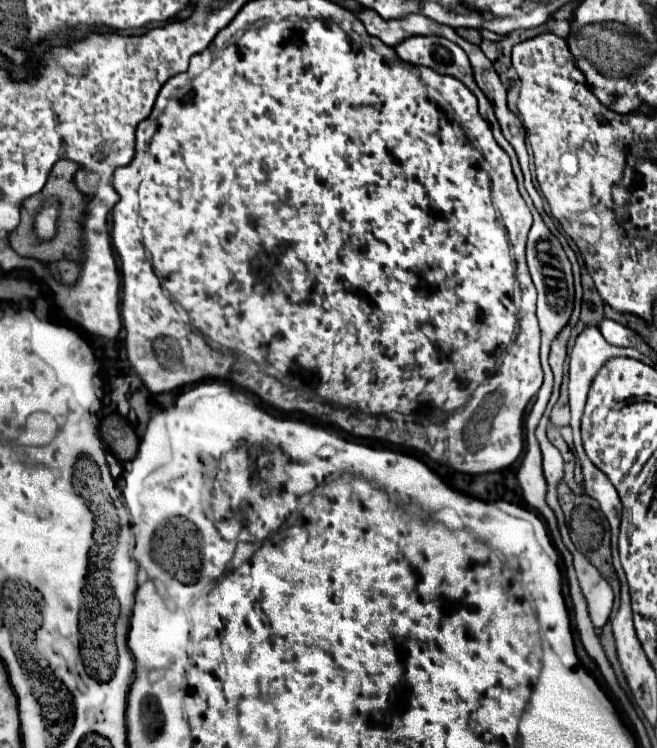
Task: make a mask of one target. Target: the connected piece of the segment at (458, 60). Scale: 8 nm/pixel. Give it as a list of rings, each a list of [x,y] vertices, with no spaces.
[[[415,35],[415,37],[409,37],[409,39],[401,41],[399,45],[395,45],[395,53],[397,53],[397,57],[399,57],[401,61],[405,61],[405,63],[423,65],[423,67],[429,67],[429,69],[433,69],[433,71],[437,71],[437,73],[441,73],[441,75],[451,75],[451,77],[459,79],[459,81],[477,97],[477,101],[479,101],[479,113],[481,113],[483,119],[489,123],[495,141],[507,151],[507,155],[511,157],[511,161],[517,163],[517,157],[515,157],[513,147],[509,145],[509,141],[503,137],[503,133],[501,133],[501,129],[499,129],[497,117],[495,117],[495,113],[493,113],[493,105],[491,105],[489,99],[483,95],[483,91],[477,87],[477,83],[475,83],[475,79],[473,79],[473,69],[471,69],[471,65],[469,65],[469,59],[467,59],[467,55],[465,55],[465,51],[463,51],[461,47],[457,47],[453,41],[447,41],[445,37],[439,37],[439,35]]]

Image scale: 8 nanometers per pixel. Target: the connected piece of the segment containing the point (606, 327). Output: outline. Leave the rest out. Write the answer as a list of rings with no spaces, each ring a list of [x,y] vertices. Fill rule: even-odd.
[[[603,319],[599,325],[599,331],[607,339],[607,343],[611,343],[611,345],[639,347],[639,343],[641,343],[641,337],[633,329],[625,327],[613,319]]]

